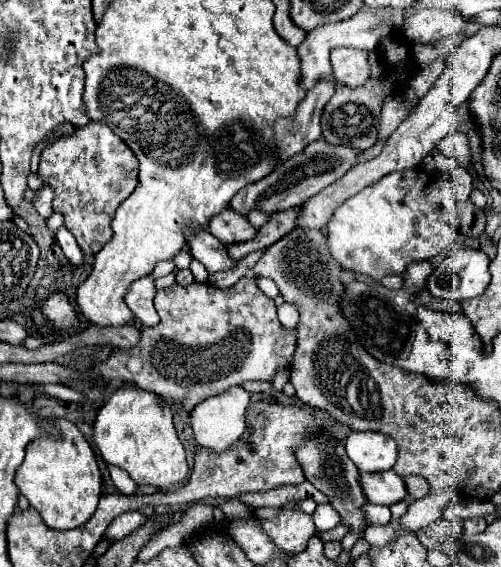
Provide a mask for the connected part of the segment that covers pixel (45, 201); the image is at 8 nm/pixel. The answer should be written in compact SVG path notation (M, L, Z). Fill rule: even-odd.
M50 186L40 188L38 198L34 200L34 208L36 208L36 212L38 212L42 218L50 218L50 216L54 214L52 200L54 200L54 188L50 188Z

